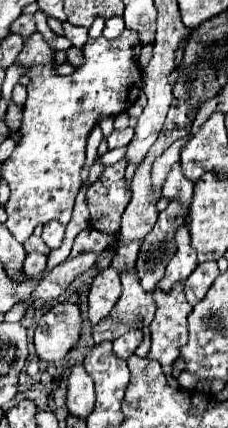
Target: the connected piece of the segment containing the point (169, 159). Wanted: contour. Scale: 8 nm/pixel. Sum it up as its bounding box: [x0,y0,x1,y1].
[152,135,190,191]

